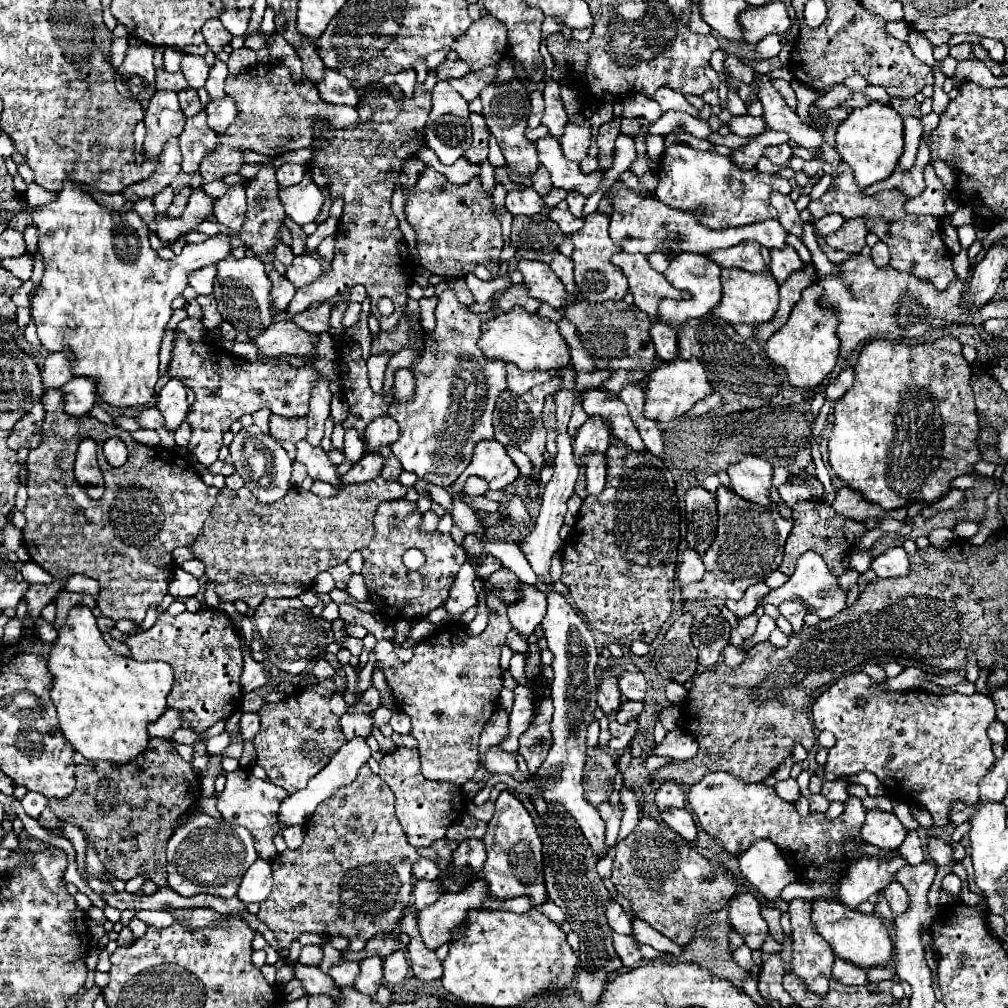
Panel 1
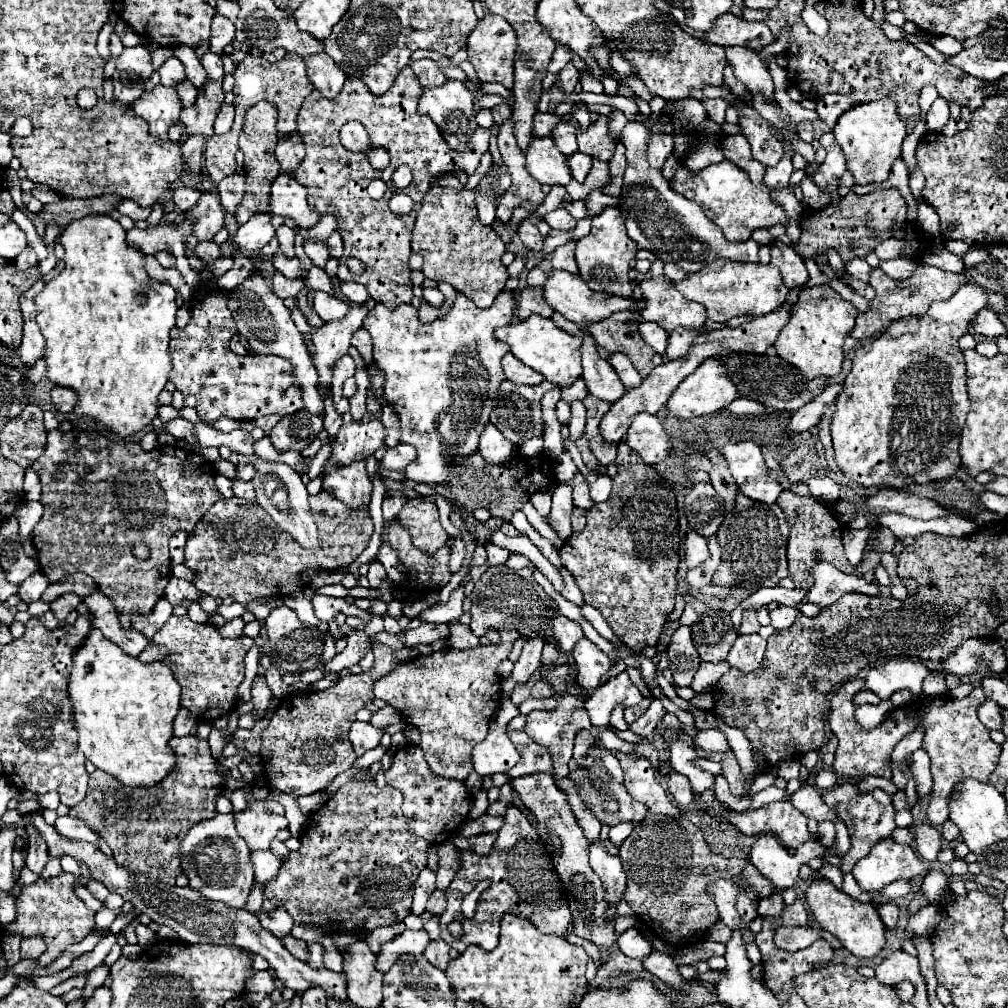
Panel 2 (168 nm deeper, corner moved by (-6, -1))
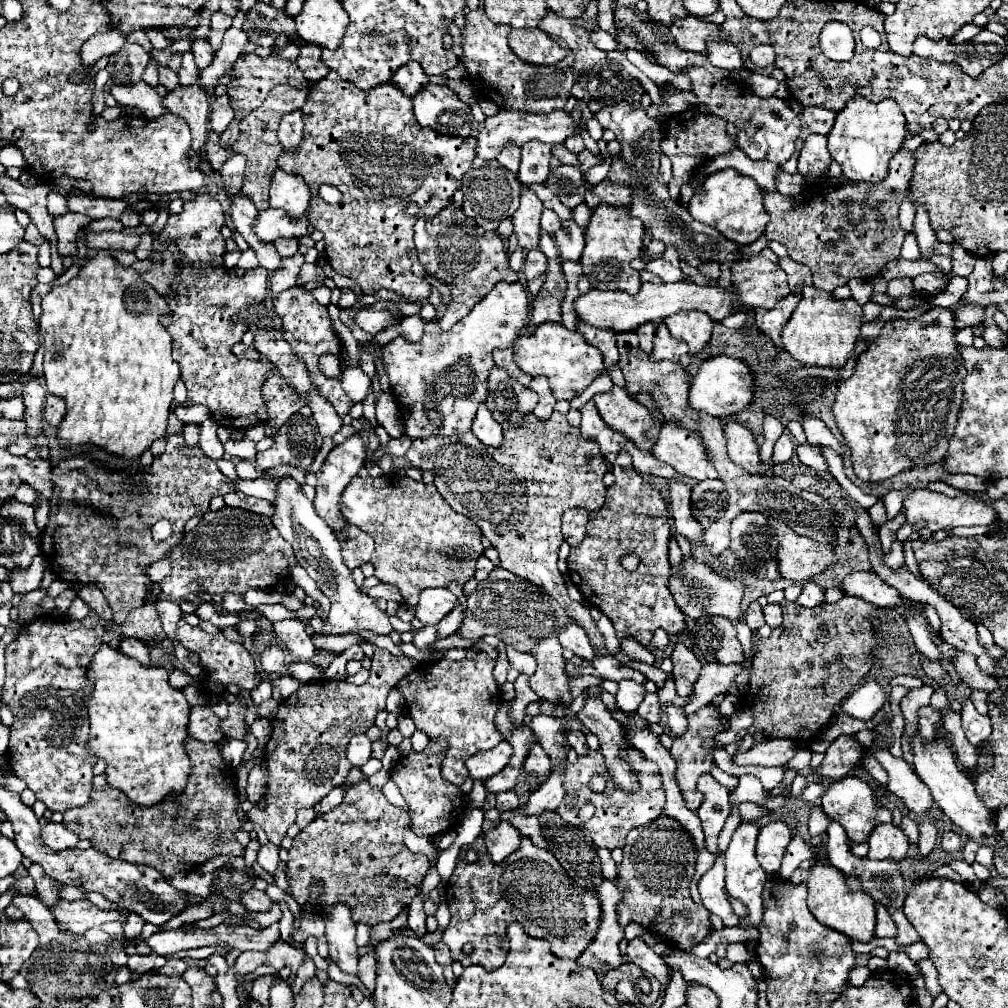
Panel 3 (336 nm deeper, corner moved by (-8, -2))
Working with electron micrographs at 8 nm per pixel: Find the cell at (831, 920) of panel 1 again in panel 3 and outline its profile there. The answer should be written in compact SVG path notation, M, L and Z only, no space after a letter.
M817 863L809 871L807 879L807 907L815 915L815 919L831 929L839 929L843 935L847 935L851 941L871 941L875 931L875 901L863 893L853 891L847 883L843 873L837 867Z

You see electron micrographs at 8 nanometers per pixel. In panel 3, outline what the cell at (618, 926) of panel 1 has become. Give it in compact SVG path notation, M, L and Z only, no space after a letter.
M633 939L633 941L629 941L625 953L631 963L635 963L637 967L641 967L649 975L653 975L661 983L663 991L667 989L667 985L673 977L673 971L663 963L663 959L659 959L659 955L655 955L651 951L651 947L647 947L641 939Z

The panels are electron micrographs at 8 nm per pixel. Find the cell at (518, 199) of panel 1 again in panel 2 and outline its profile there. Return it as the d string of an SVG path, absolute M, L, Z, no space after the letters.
M529 214L529 216L519 224L519 230L517 230L521 242L523 242L527 248L535 250L535 252L539 252L539 250L543 248L543 238L541 238L541 234L539 234L539 230L537 230L537 224L539 224L539 222L541 222L541 218L539 218L537 214Z

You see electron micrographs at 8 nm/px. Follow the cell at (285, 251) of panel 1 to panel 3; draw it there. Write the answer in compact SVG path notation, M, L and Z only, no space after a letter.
M277 239L273 245L275 245L275 249L279 251L281 257L291 257L291 255L297 253L299 241L297 239Z

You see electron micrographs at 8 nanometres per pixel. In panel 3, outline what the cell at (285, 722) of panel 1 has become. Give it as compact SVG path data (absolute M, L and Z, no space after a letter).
M377 649L373 655L371 675L363 685L357 687L349 681L321 679L317 683L305 683L297 693L279 703L271 739L263 755L269 769L267 793L263 795L267 809L251 807L247 813L247 819L259 825L271 843L281 843L287 827L295 823L299 809L315 807L331 789L339 787L347 779L351 771L351 763L347 761L347 743L353 735L365 733L375 723L375 715L385 709L387 693L417 665L415 659L395 657L385 649Z

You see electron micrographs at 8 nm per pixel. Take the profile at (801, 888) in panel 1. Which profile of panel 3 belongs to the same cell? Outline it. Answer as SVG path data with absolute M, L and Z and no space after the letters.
M843 777L843 779L831 783L821 799L823 799L823 803L821 803L823 811L831 819L835 819L835 821L839 821L843 825L849 841L853 841L853 843L865 843L875 825L889 823L893 819L893 815L891 815L891 811L887 807L877 805L873 787L869 783L857 779L857 777Z

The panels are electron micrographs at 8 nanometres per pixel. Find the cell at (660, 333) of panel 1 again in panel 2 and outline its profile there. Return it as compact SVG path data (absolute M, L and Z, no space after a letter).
M641 322L641 324L639 324L639 334L641 334L643 340L645 340L651 348L655 348L661 356L665 354L667 344L669 344L669 334L667 334L661 326L657 326L657 324L653 324L653 322Z

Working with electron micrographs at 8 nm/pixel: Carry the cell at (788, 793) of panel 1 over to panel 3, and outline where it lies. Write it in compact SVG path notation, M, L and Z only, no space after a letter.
M813 807L811 815L809 815L809 835L811 835L811 837L815 837L815 835L825 833L827 823L829 823L829 817L825 817L825 815L823 815L821 807Z

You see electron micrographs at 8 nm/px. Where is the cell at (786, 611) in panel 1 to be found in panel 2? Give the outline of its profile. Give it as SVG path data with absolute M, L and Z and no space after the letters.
M777 606L775 610L769 612L769 616L771 616L771 626L775 630L783 630L783 628L789 628L797 620L799 608L795 608L795 606Z

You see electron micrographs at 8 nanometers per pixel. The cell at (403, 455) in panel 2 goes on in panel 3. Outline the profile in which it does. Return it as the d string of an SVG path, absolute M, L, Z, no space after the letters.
M533 413L523 415L523 425L503 423L503 443L499 447L487 447L475 435L469 433L455 433L451 437L431 435L427 439L415 439L411 449L405 455L409 463L417 469L431 471L435 477L437 491L447 499L447 503L461 515L471 517L489 543L497 549L501 567L539 585L547 595L557 599L559 605L565 607L565 613L581 625L589 637L589 643L595 649L605 647L605 639L599 633L591 613L581 603L573 601L567 595L563 575L557 569L557 551L563 543L561 535L561 517L567 509L587 509L599 511L605 503L605 483L603 475L607 473L605 457L599 451L599 445L591 439L583 439L581 431L571 427L561 413L553 413L549 419L541 421Z

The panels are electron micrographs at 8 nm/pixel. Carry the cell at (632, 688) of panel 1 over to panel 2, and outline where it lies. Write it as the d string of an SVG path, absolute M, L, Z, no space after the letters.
M621 672L617 676L613 676L609 682L605 682L605 686L601 686L601 690L595 690L589 700L585 702L585 710L591 718L593 728L603 730L609 724L609 716L611 710L617 704L623 706L635 706L643 700L639 688L629 680L627 672Z

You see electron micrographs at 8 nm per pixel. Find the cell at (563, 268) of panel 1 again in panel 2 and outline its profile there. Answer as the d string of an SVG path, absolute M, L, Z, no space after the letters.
M569 242L565 246L555 248L551 254L551 266L559 270L567 270L571 274L577 274L577 262L575 262L575 242Z

